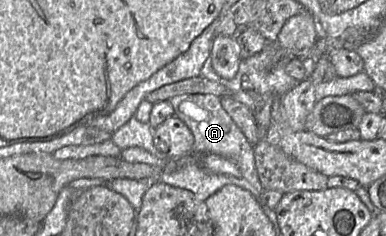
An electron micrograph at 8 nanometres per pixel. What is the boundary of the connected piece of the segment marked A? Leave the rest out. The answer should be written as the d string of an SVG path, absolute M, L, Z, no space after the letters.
M183 94L170 100L174 116L183 121L194 136L193 154L218 154L233 161L240 169L243 179L258 192L264 190L255 166L254 146L221 105L221 98L212 94Z

